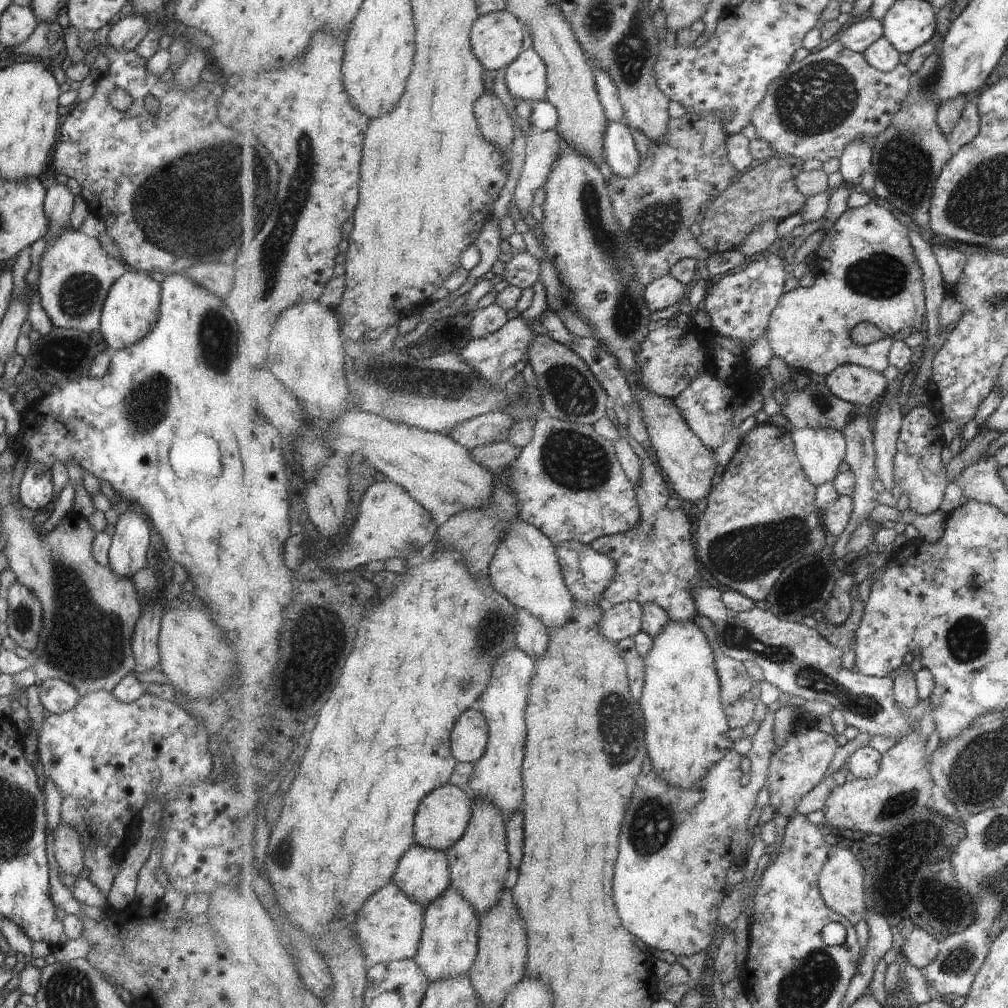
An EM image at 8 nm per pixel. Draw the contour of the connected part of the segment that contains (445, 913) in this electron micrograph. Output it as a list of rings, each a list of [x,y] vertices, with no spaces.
[[[451,885],[426,908],[425,918],[424,935],[415,960],[425,971],[428,984],[467,974],[477,958],[480,944],[480,917],[477,909],[456,886]]]

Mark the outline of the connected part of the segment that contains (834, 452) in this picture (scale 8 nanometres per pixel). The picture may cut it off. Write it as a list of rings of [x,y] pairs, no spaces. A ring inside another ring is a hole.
[[[796,429],[792,434],[796,444],[797,456],[807,476],[817,486],[834,481],[841,462],[846,460],[847,440],[839,431],[825,429]]]

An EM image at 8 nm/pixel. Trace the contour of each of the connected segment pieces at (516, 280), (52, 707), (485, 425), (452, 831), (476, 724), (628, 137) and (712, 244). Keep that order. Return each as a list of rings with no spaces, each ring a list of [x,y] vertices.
[[[527,251],[514,253],[503,274],[503,278],[509,284],[522,289],[535,286],[539,276],[541,276],[541,264]]]
[[[49,677],[36,683],[37,699],[47,712],[58,715],[67,712],[80,697],[71,683]]]
[[[493,411],[455,425],[449,436],[470,451],[505,440],[515,422],[507,412]]]
[[[448,784],[436,788],[425,796],[416,814],[416,842],[417,844],[438,851],[447,852],[463,838],[472,819],[474,799],[465,792],[462,786]]]
[[[471,708],[465,711],[452,730],[452,751],[458,761],[476,763],[488,750],[490,728],[485,715]]]
[[[608,121],[605,135],[606,158],[613,174],[631,178],[639,172],[641,155],[628,123]]]
[[[777,155],[741,173],[723,194],[703,210],[704,218],[698,237],[701,246],[711,254],[736,250],[757,226],[777,223],[793,214],[799,214],[808,198],[798,188],[791,165],[787,158]]]

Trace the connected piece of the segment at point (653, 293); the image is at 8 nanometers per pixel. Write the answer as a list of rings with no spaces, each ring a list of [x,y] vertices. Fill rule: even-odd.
[[[669,273],[646,286],[646,301],[653,311],[665,310],[686,298],[688,290],[689,286]]]

